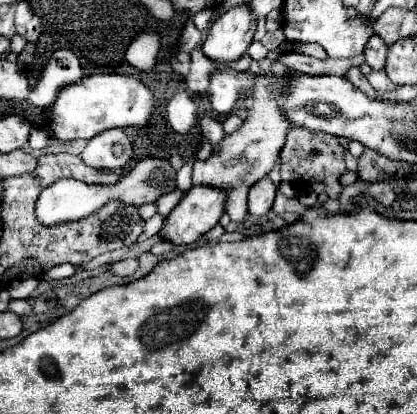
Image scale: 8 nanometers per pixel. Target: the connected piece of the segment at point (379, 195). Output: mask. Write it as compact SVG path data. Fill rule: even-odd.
M383 182L369 184L367 196L371 196L375 202L379 202L379 204L383 204L383 206L387 206L387 208L389 208L389 206L393 204L393 200L395 200L395 194L393 194L391 186L387 186L387 184L383 184Z

